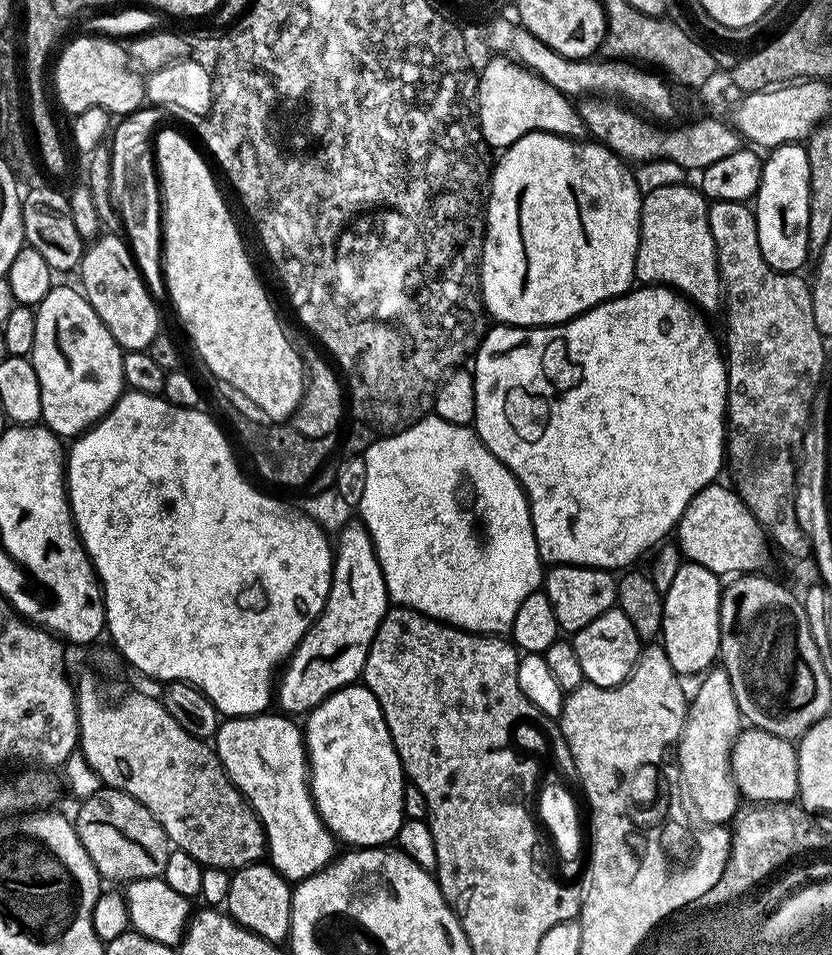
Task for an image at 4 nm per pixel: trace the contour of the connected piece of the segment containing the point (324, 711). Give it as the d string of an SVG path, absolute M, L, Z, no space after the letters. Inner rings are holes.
M363 683L348 684L326 697L317 708L307 713L305 720L308 721L303 721L302 731L309 771L308 786L325 826L341 845L348 844L344 846L353 849L391 845L406 819L403 808L406 777L378 698L374 698Z

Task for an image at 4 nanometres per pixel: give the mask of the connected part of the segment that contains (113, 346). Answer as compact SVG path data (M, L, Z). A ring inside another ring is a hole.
M54 286L48 291L46 298L42 298L42 302L35 305L34 350L30 357L34 374L38 374L38 386L42 390L40 420L45 428L49 428L61 438L75 438L81 432L88 431L116 405L118 398L126 391L122 378L124 352L120 344L110 334L110 330L106 330L102 318L98 318L94 306L90 306L83 291L73 288Z

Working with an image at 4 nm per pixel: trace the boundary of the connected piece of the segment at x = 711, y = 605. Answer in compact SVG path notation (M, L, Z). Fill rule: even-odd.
M681 563L674 582L664 591L664 627L662 647L666 650L670 666L681 677L697 672L703 674L717 663L720 654L720 593L721 577L715 576L706 566Z

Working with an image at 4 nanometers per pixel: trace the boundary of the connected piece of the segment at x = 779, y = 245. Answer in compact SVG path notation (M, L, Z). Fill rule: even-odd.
M803 143L783 144L767 153L762 182L754 197L754 211L762 258L766 258L774 270L799 273L800 267L810 259L810 162Z

